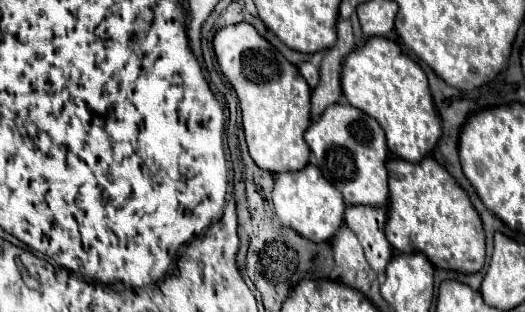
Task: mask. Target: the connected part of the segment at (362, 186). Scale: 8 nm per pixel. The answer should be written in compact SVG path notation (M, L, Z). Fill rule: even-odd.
M332 104L324 110L320 120L308 126L304 140L316 158L314 164L322 170L324 178L342 192L346 204L388 204L388 146L380 124L372 116L356 110L350 104Z

